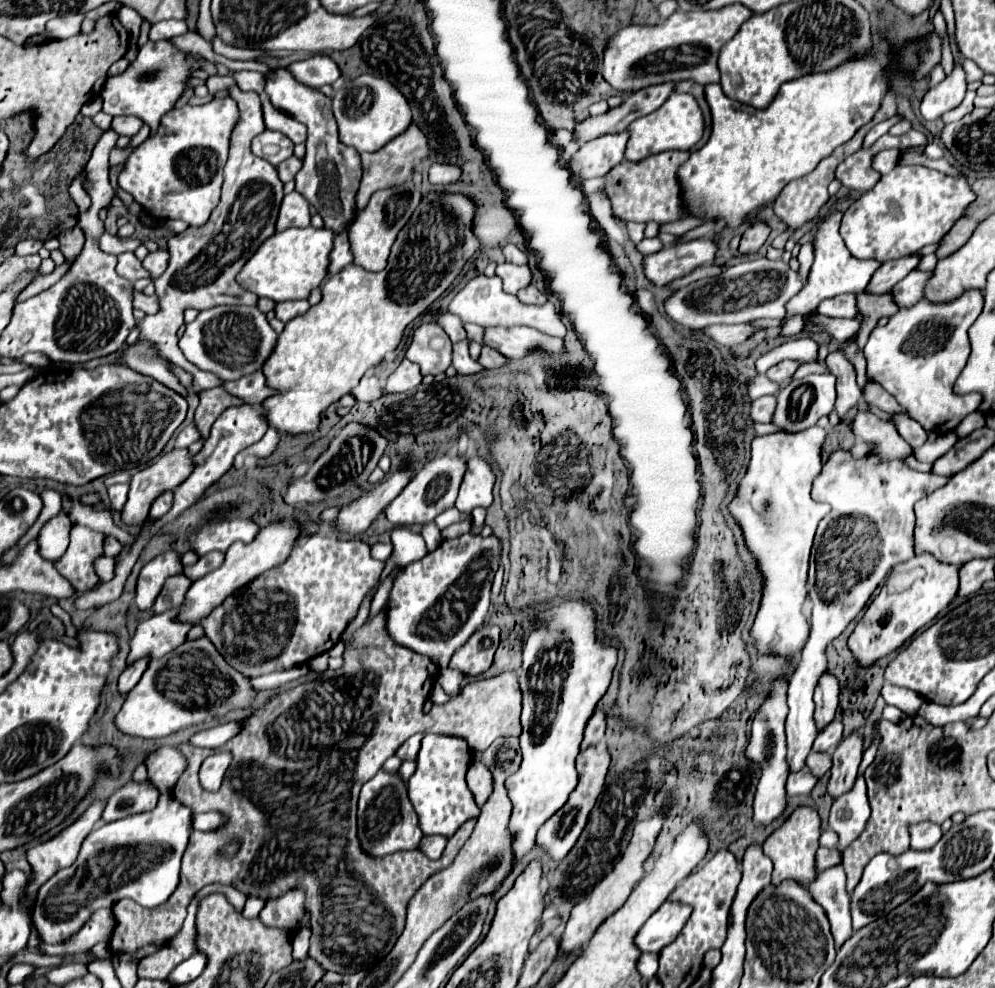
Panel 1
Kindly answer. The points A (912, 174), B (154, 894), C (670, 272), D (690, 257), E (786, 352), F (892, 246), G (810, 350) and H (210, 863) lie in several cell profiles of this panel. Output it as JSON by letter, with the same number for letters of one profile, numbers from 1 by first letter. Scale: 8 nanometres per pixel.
{"A":1,"B":2,"C":3,"D":3,"E":4,"F":1,"G":4,"H":5}

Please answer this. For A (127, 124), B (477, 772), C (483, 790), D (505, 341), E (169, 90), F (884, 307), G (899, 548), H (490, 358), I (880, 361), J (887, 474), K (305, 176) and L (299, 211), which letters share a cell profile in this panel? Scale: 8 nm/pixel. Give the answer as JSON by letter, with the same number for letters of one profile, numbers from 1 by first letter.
{"A":1,"B":2,"C":2,"D":3,"E":4,"F":5,"G":6,"H":7,"I":8,"J":6,"K":9,"L":10}

